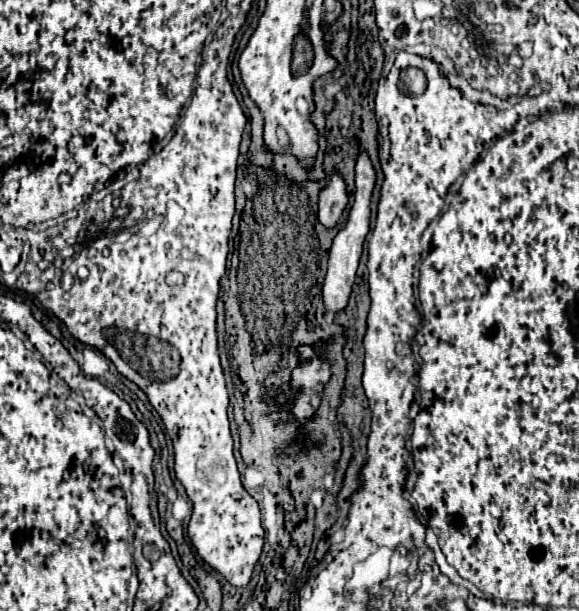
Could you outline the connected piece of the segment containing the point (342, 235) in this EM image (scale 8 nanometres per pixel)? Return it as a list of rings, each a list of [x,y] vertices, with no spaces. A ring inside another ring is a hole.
[[[361,154],[357,158],[355,170],[357,170],[355,204],[349,212],[349,222],[335,236],[331,252],[329,252],[329,270],[327,270],[325,282],[323,282],[325,312],[341,312],[341,310],[347,308],[349,296],[351,296],[351,286],[353,286],[353,280],[355,280],[357,264],[359,264],[359,256],[361,256],[361,250],[363,250],[363,242],[365,242],[365,236],[369,232],[369,200],[371,200],[371,192],[373,192],[373,186],[375,186],[375,170],[373,170],[373,166],[371,166],[371,162],[365,154]]]

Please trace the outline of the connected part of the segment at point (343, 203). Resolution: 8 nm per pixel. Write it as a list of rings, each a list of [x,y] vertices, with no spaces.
[[[339,176],[331,178],[331,184],[319,194],[319,222],[325,228],[335,228],[339,224],[341,214],[347,208],[347,192],[345,184]]]

